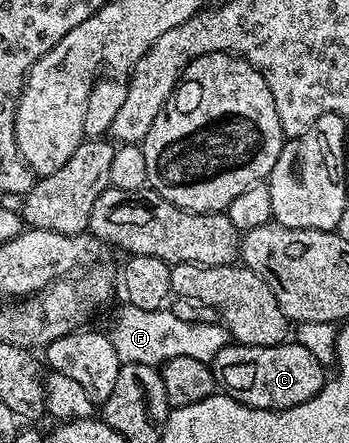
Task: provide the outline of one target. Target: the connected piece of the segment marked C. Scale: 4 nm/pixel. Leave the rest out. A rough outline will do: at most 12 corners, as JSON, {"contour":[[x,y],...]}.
{"contour":[[296,341],[227,342],[215,384],[258,411],[316,397],[323,363]]}

